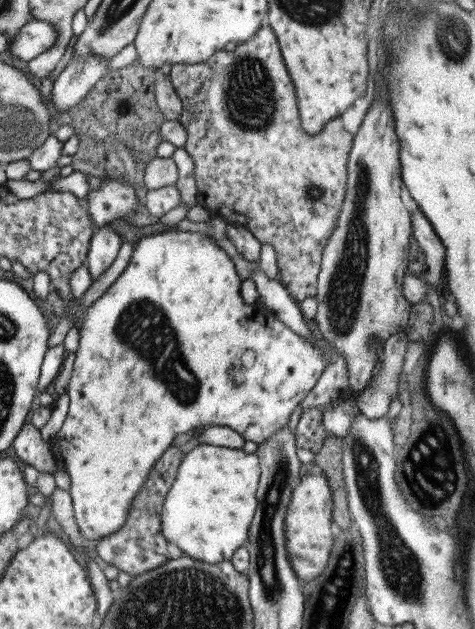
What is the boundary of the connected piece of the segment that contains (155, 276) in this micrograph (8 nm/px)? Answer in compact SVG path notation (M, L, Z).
M161 228L159 234L146 236L146 238L141 237L134 243L134 246L128 267L106 290L106 293L84 312L75 325L79 330L80 338L78 349L75 352L76 359L74 359L71 380L66 391L70 397L69 409L60 431L48 441L55 459L70 476L69 492L73 503L74 519L78 524L79 533L86 542L104 539L112 533L118 533L120 528L124 527L128 519L127 511L140 488L144 486L151 467L162 457L175 437L184 435L190 429L196 431L205 425L219 425L237 431L245 441L254 441L257 445L262 445L279 429L288 425L290 415L294 413L296 405L310 393L326 366L319 351L306 338L300 337L292 329L284 327L282 323L276 323L276 333L280 331L280 335L270 335L272 329L266 329L264 325L253 324L255 320L258 320L256 312L252 304L244 303L241 296L242 279L238 276L233 261L230 260L228 253L206 234L190 231L177 232L169 228Z

